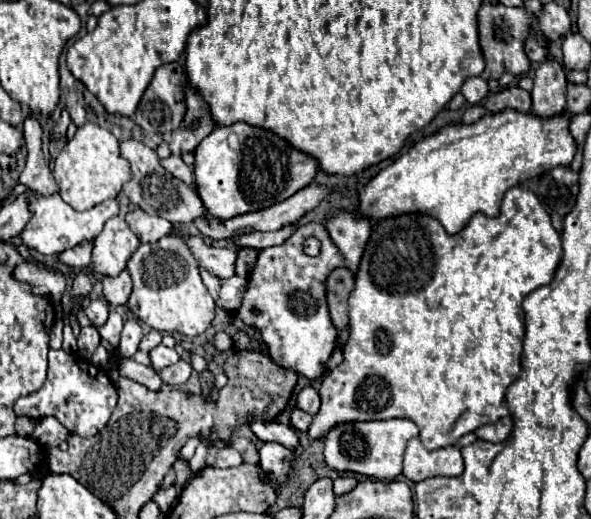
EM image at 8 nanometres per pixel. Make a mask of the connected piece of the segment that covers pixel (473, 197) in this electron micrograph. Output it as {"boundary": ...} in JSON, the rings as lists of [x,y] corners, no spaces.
{"boundary":[[[501,111],[485,115],[473,125],[449,125],[435,135],[415,143],[405,155],[397,157],[389,167],[381,169],[369,185],[359,193],[359,213],[375,219],[385,219],[401,213],[427,213],[441,221],[449,235],[461,231],[475,213],[495,217],[501,207],[505,191],[521,181],[541,175],[557,165],[569,165],[575,155],[575,139],[569,133],[569,119],[557,115],[553,119],[541,119],[533,113]]]}

